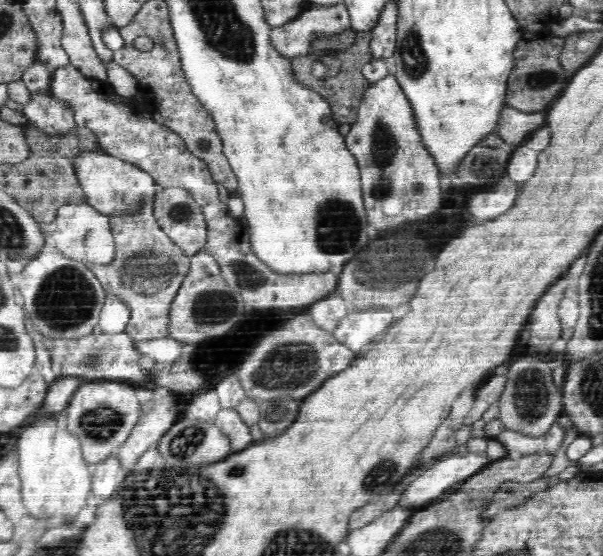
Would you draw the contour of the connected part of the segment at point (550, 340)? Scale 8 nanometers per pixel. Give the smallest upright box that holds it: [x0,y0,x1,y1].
[530,279,566,354]

